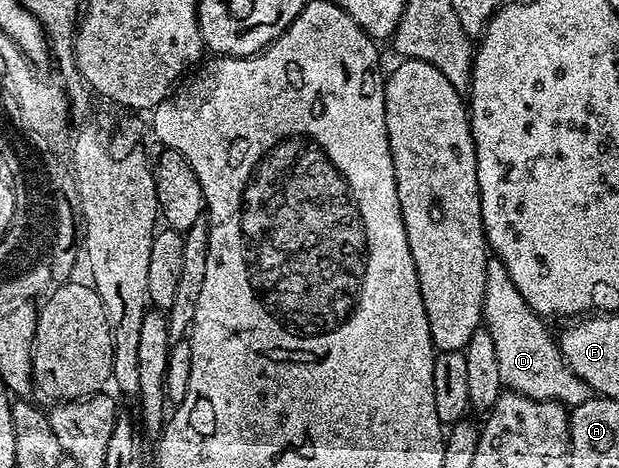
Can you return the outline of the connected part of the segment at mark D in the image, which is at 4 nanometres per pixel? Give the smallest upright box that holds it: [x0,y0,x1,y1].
[484,258,594,409]

